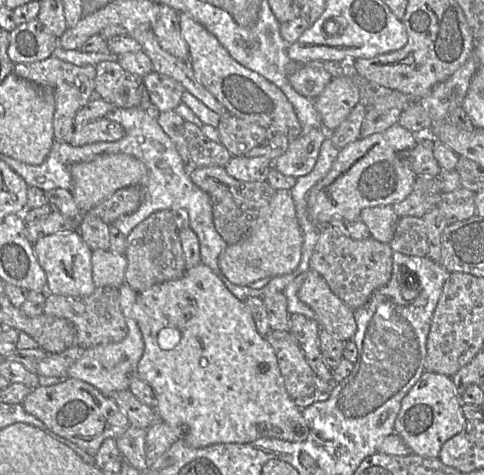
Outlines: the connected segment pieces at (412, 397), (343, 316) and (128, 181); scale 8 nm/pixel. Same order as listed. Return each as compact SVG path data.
M425 371L402 399L401 408L394 425L395 433L404 440L413 454L438 458L443 444L460 433L467 423L467 419L462 412L462 405L463 403L460 401L450 376Z
M310 268L306 272L298 297L315 312L321 329L345 342L353 339L357 330L354 310L332 292L317 271Z
M123 153L100 155L90 161L74 163L70 167L72 178L71 194L81 213L88 213L116 191L128 186L140 186L145 181L148 169L137 158Z

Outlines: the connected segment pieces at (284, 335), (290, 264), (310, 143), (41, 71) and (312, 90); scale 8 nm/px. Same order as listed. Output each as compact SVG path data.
M271 330L265 338L275 351L285 389L300 409L304 409L316 402L325 401L330 397L334 383L322 380L313 371L290 331Z
M277 190L264 207L250 230L239 243L227 245L218 263L221 272L235 285L249 286L258 280L290 274L299 266L302 258L303 235L296 215L296 207L290 190Z
M323 127L305 130L272 163L272 167L286 176L299 178L308 175L314 168L323 141L329 136Z
M54 55L40 61L15 64L12 73L38 86L50 89L55 100L53 129L55 142L67 142L74 130L77 112L93 99L96 65L76 66Z
M321 61L298 65L291 70L289 83L294 90L309 99L315 100L333 79L323 67Z

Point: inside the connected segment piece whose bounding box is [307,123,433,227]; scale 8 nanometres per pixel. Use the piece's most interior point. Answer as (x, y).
(373, 171)

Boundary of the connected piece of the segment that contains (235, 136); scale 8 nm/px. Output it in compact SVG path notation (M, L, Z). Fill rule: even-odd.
M229 112L220 116L217 126L219 142L232 156L245 156L267 139L266 129L256 123L248 122Z

